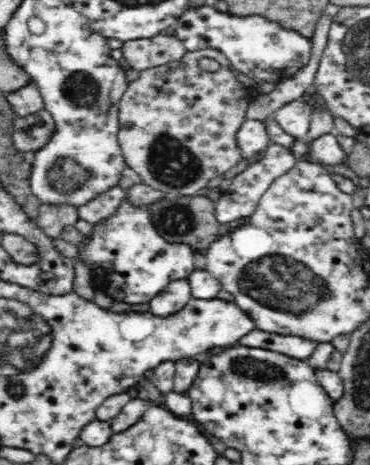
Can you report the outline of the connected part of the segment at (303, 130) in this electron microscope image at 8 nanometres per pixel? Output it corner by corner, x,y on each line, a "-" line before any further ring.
293,100
279,108
272,118
286,134
303,140
311,125
311,107
304,100

